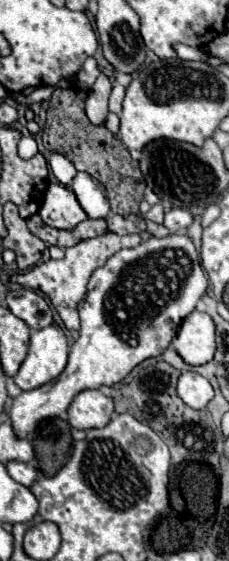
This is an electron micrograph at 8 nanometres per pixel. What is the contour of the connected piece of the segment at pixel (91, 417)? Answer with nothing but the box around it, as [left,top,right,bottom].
[68,391,114,429]

